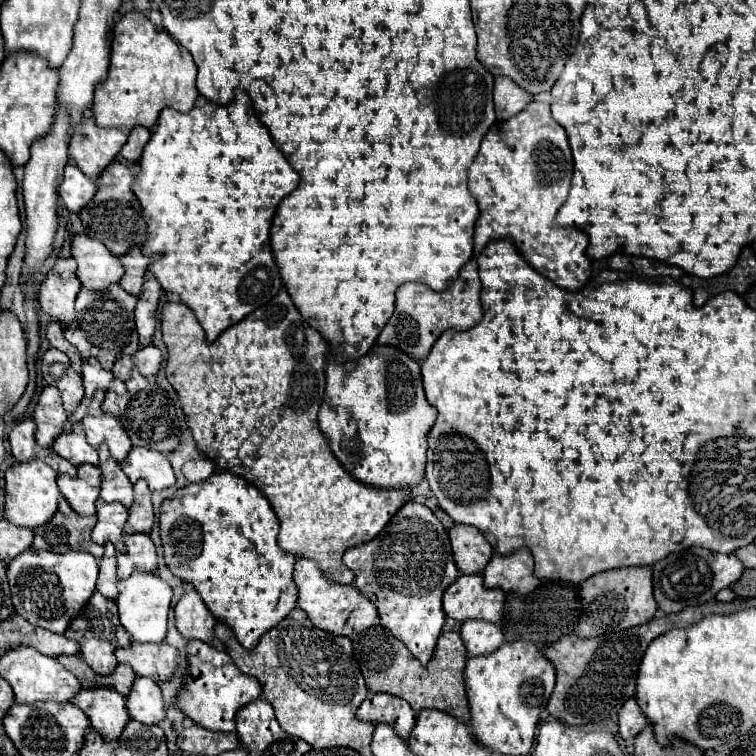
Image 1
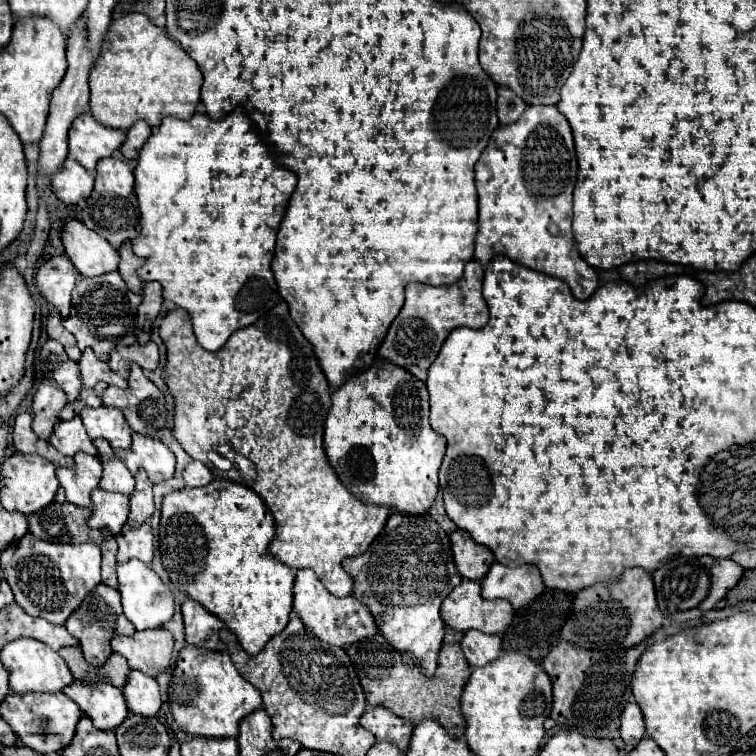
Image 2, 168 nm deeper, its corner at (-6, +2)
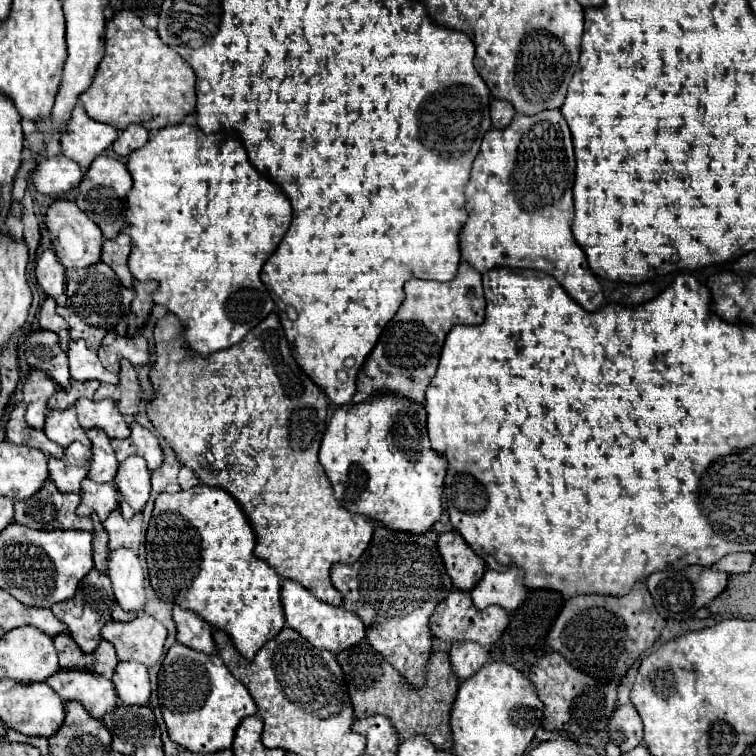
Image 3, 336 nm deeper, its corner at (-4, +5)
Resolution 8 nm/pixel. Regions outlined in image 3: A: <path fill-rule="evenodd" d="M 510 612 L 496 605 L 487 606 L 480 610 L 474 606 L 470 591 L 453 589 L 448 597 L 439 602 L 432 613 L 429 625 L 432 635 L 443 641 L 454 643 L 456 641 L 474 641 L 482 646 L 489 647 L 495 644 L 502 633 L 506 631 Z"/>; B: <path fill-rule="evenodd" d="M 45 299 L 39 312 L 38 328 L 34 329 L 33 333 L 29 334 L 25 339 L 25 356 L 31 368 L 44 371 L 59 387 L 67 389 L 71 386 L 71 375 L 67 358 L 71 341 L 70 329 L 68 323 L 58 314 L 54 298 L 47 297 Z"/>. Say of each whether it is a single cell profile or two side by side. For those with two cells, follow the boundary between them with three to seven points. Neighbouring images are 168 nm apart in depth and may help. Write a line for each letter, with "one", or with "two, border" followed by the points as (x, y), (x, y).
A: one
B: two, border (38, 328), (53, 331), (58, 336), (59, 346), (66, 353)

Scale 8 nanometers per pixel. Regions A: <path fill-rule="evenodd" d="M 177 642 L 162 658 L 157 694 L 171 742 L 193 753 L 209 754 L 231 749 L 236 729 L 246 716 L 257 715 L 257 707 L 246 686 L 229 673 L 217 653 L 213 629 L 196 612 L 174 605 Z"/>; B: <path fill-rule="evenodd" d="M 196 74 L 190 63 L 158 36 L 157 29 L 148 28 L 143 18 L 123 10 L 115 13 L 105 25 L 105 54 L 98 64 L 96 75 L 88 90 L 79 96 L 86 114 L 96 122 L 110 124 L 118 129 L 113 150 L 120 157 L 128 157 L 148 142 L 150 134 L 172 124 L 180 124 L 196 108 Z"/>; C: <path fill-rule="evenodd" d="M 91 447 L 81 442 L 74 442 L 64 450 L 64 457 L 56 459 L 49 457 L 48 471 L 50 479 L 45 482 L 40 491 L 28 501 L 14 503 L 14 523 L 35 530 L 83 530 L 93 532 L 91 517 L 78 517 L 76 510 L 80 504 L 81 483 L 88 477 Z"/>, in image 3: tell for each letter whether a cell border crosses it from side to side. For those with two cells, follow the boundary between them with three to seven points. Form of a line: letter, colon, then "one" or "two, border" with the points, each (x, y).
A: two, border (177, 640), (179, 643), (183, 643), (203, 653), (216, 653)
B: two, border (119, 131), (130, 123), (141, 123), (151, 132)
C: two, border (49, 480), (61, 491), (73, 492), (79, 495)

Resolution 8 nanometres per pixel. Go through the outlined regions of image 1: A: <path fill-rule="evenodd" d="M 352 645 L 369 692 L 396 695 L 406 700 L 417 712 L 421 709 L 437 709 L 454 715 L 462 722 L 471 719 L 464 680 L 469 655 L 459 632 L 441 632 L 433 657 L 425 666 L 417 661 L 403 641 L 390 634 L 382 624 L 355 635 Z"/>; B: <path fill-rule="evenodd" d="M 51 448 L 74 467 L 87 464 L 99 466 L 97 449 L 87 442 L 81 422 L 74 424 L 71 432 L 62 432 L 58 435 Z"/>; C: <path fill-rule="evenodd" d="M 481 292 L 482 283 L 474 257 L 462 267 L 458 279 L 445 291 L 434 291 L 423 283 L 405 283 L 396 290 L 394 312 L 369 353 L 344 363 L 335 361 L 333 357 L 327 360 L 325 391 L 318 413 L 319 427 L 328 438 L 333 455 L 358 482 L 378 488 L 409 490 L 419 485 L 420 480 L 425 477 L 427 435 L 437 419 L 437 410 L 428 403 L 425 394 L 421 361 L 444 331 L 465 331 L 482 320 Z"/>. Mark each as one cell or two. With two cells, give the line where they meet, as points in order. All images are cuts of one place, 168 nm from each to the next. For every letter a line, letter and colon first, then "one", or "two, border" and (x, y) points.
A: one
B: one
C: two, border (377, 342), (397, 346), (407, 351), (420, 362)

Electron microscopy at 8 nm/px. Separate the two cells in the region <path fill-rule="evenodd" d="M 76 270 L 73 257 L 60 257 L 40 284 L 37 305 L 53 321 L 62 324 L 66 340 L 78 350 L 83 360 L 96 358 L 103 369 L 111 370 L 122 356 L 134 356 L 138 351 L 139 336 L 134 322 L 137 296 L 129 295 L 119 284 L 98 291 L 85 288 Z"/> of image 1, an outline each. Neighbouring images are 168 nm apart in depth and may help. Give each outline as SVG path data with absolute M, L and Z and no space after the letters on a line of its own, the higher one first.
M60 257L40 284L36 299L37 305L65 330L75 326L75 301L82 287L76 270L73 257Z
M119 284L95 291L81 287L75 301L75 326L65 330L64 335L82 356L98 359L103 369L111 370L122 356L134 356L139 348L139 336L135 327L137 296L129 295Z

